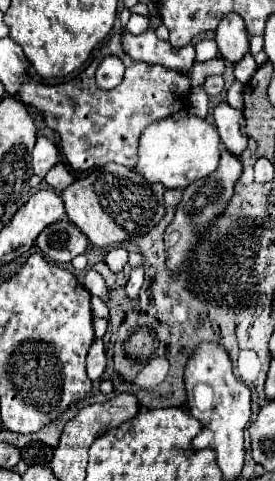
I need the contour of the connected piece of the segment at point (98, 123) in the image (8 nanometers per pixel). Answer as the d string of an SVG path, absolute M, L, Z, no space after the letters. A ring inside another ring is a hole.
M113 35L97 51L85 73L75 77L73 81L61 85L43 85L33 81L31 77L25 77L17 97L25 105L33 105L43 113L46 124L61 137L61 153L67 165L75 173L81 173L91 169L93 165L107 165L111 161L133 169L135 147L141 131L153 121L165 119L187 107L189 91L191 83L187 75L171 73L161 65L143 65L131 61L119 45L119 35ZM107 55L117 55L125 63L125 79L111 91L103 91L95 83L95 69Z

